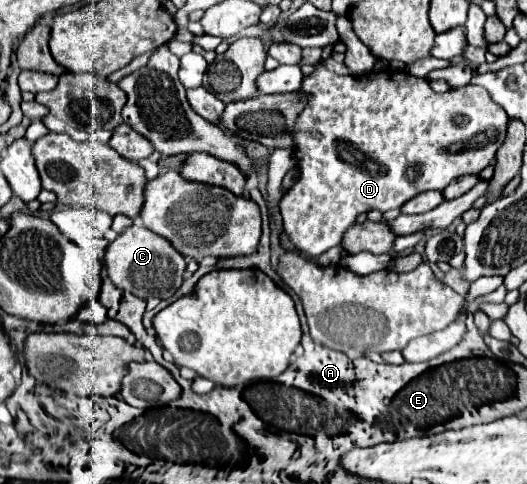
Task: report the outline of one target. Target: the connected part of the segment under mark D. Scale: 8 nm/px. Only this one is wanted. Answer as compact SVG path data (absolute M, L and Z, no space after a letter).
M315 68L315 72L311 76L303 78L303 88L299 92L307 92L311 94L311 100L307 104L307 108L303 110L303 114L299 114L297 120L297 128L295 128L295 158L297 158L297 166L299 166L299 178L295 182L295 186L291 190L285 192L285 196L281 198L281 216L283 216L283 226L285 226L285 234L289 236L289 240L303 252L307 252L309 256L321 256L325 254L329 248L333 246L341 246L343 234L347 232L347 228L351 228L357 218L361 214L367 214L369 210L393 210L393 208L401 208L405 202L409 202L411 198L415 198L421 192L427 190L443 190L447 184L451 184L453 180L465 176L465 174L477 174L481 172L485 166L489 166L495 158L495 152L499 150L499 146L505 140L505 132L507 132L507 112L503 112L503 108L499 108L499 104L495 104L489 94L485 92L485 88L481 86L463 86L463 88L451 88L445 94L437 94L431 90L427 78L417 78L411 76L405 70L379 70L379 72L371 72L365 76L339 76L333 72L327 72L325 68Z

